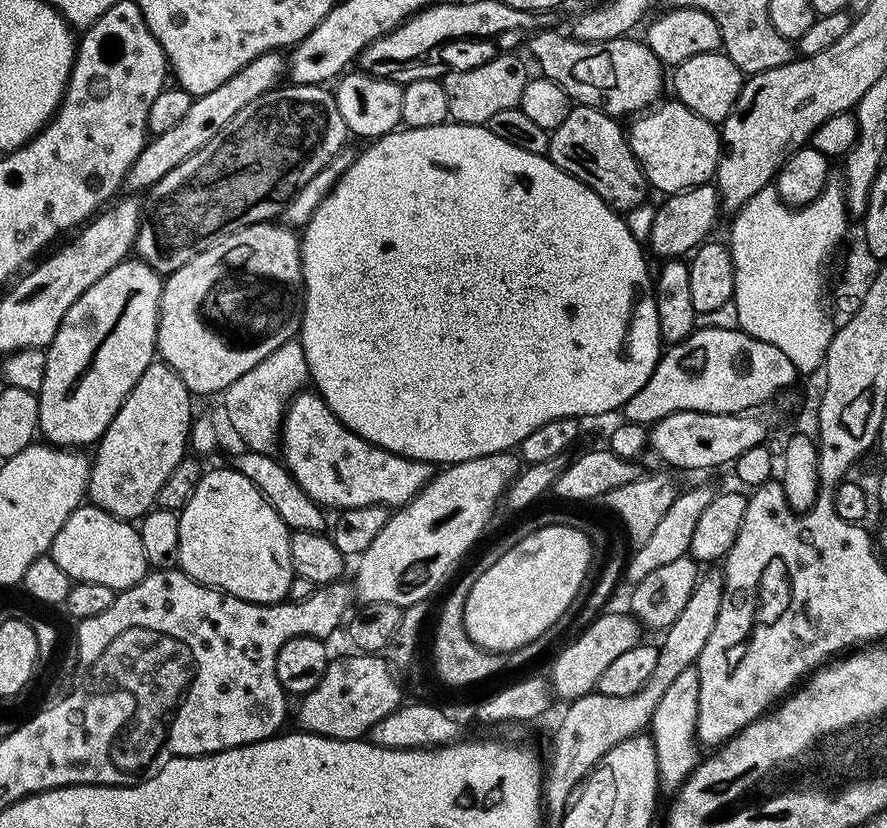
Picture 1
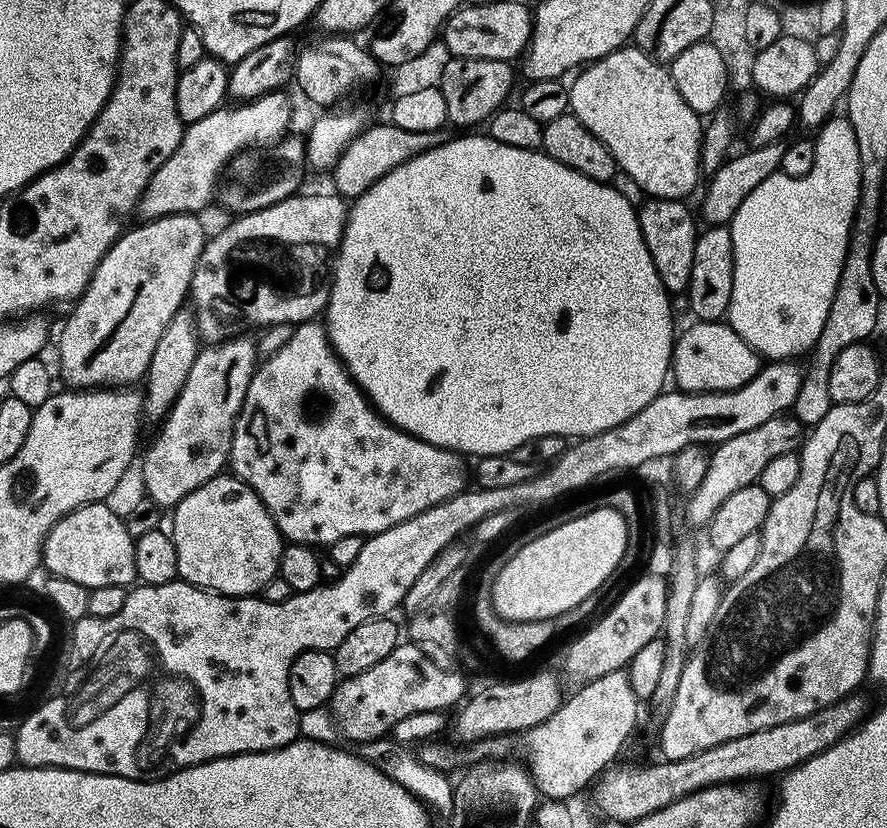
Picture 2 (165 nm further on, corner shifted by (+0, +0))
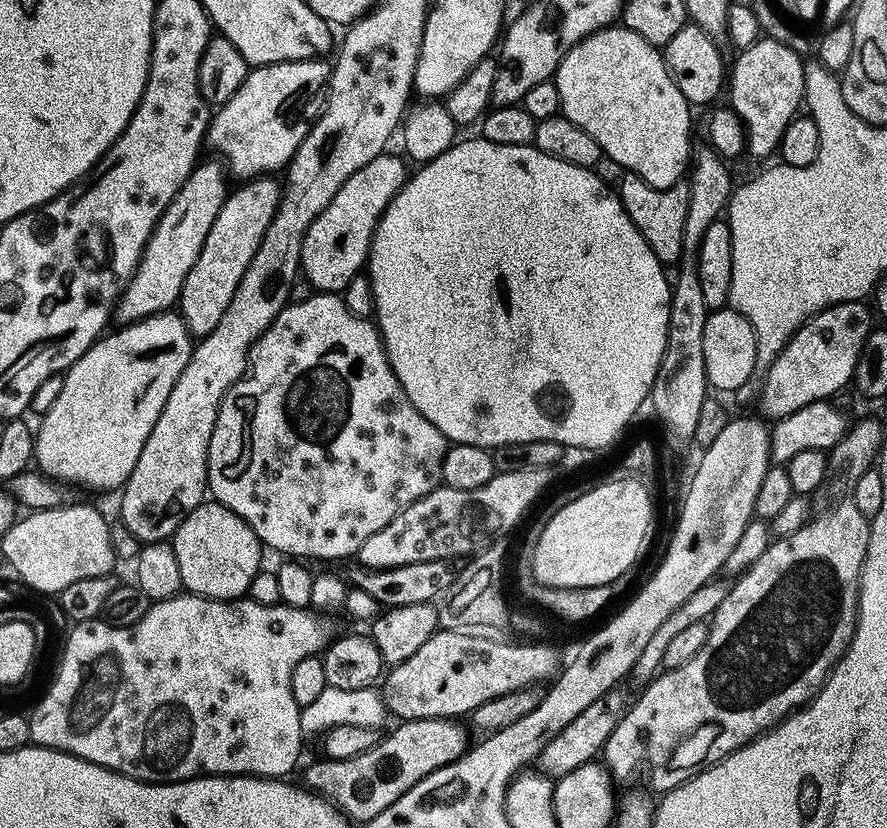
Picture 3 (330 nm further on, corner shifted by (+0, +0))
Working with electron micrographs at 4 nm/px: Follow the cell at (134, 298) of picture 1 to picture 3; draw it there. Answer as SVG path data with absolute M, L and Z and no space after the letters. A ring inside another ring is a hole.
M206 160L197 163L188 181L181 186L167 210L156 221L156 229L144 247L140 264L119 297L118 316L121 316L121 321L145 320L157 312L169 311L179 301L186 274L190 274L206 242L206 234L210 234L210 226L214 226L214 218L218 218L218 210L222 210L230 191L230 184L224 181L225 165Z

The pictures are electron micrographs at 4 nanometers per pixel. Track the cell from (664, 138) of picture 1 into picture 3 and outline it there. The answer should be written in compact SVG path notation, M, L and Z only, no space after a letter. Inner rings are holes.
M623 26L604 28L600 32L595 32L593 36L588 36L582 42L575 44L573 48L564 55L554 79L558 86L558 94L560 95L560 112L567 120L574 122L574 126L586 130L586 134L590 134L590 138L594 138L594 142L598 142L601 153L603 153L607 159L609 156L614 163L621 164L624 170L641 176L647 184L655 188L672 188L685 179L686 173L690 168L690 153L694 147L694 139L692 140L693 109L690 107L688 99L682 94L682 90L678 90L678 86L674 86L674 82L668 73L668 67L664 64L661 49L657 47L657 45L646 42L646 38L634 34L631 30Z

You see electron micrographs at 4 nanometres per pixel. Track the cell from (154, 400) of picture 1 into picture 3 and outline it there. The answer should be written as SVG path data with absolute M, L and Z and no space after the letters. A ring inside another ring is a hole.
M265 174L239 186L241 188L233 187L229 191L222 210L218 210L218 218L214 218L214 226L210 226L210 234L206 234L206 242L180 291L178 315L196 338L210 335L214 326L222 322L258 246L264 241L274 214L280 209L282 184L279 179L276 181Z

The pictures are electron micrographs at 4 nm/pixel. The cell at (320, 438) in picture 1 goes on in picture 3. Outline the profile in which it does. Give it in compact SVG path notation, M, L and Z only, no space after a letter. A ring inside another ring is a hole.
M312 294L316 296L308 296L305 300L289 303L288 307L278 313L274 318L271 326L256 339L256 343L248 350L248 366L243 376L232 385L230 391L224 395L223 402L220 403L220 413L216 419L216 425L212 431L212 437L208 443L208 483L207 487L210 489L210 496L217 504L222 504L228 508L236 516L242 517L243 520L254 530L254 534L259 538L261 545L273 548L276 552L285 552L285 557L288 558L304 558L300 556L313 556L316 560L340 560L343 556L355 557L359 553L360 548L366 542L366 538L370 538L378 530L382 530L387 526L399 512L407 508L409 504L413 504L415 500L422 499L427 496L433 488L441 483L442 473L444 470L444 457L448 455L450 441L447 436L444 436L439 430L438 426L434 426L428 421L424 415L418 411L417 408L410 402L410 398L405 394L404 388L398 382L398 378L394 374L394 370L388 361L388 353L384 350L384 342L382 339L382 332L375 323L372 324L368 320L359 320L346 305L340 301L341 297L336 294Z

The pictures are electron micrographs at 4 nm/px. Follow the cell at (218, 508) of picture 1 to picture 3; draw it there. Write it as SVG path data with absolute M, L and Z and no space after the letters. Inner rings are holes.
M204 502L199 508L193 508L176 529L171 545L178 558L178 570L182 570L183 587L189 593L206 596L210 600L235 600L243 597L260 568L262 545L254 530L242 517L215 502Z

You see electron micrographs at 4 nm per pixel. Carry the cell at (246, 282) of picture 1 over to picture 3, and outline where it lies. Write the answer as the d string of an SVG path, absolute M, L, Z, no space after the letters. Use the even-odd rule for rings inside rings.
M385 154L366 162L366 166L362 166L362 170L357 170L338 190L338 194L330 198L326 210L322 210L322 214L318 214L304 231L304 236L300 239L300 266L302 276L316 287L313 289L324 294L343 293L343 288L362 272L368 259L368 248L372 245L372 236L376 233L376 225L380 223L381 216L388 209L388 203L400 193L401 186L410 175L410 168L407 166L409 167L405 157L400 154L397 156Z

